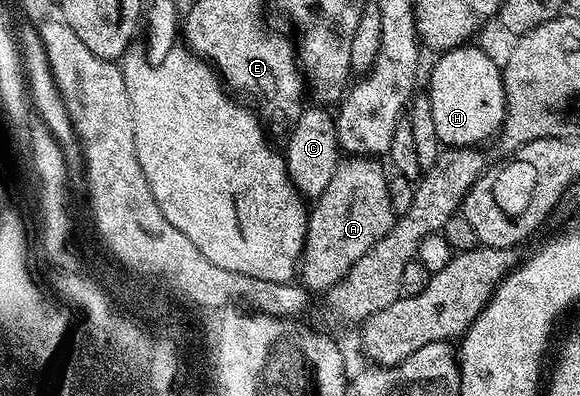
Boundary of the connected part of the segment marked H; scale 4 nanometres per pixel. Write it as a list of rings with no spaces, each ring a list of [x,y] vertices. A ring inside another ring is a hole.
[[[450,48],[436,57],[429,72],[427,94],[431,98],[431,114],[435,117],[435,134],[442,145],[451,148],[468,148],[484,145],[484,140],[492,141],[500,133],[505,120],[505,91],[501,81],[501,68],[481,48]]]

